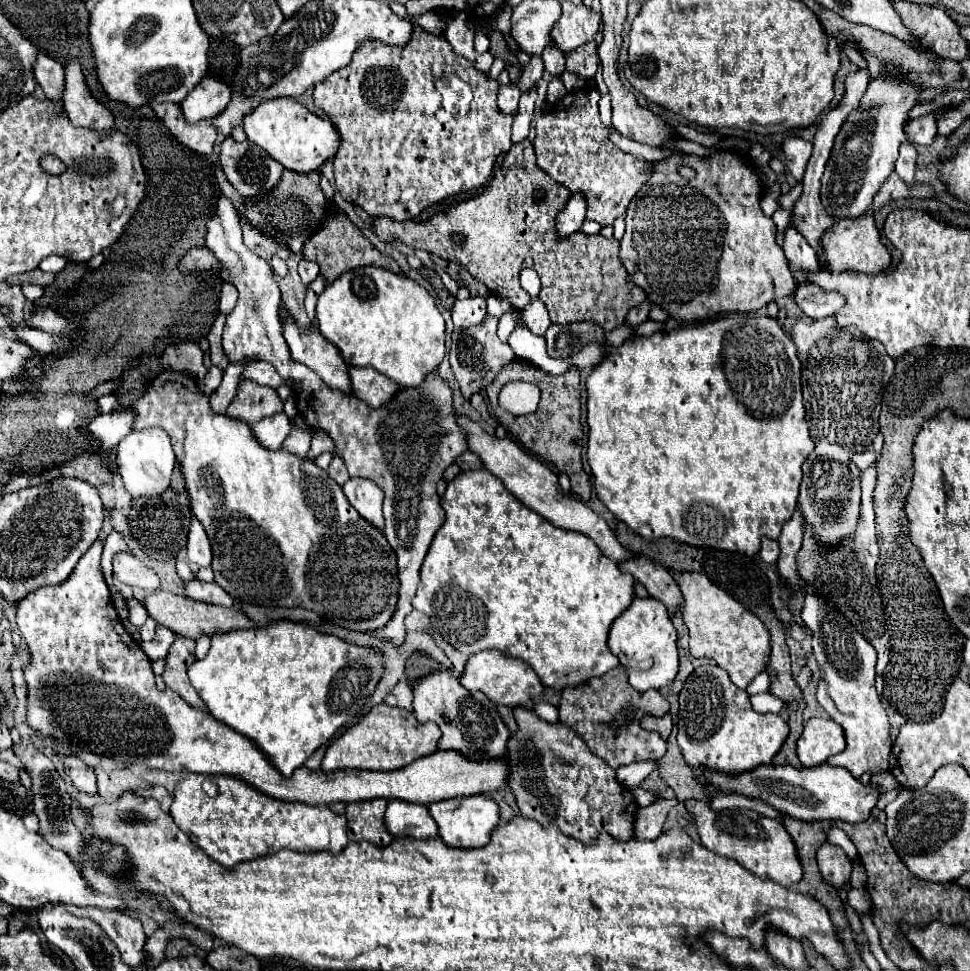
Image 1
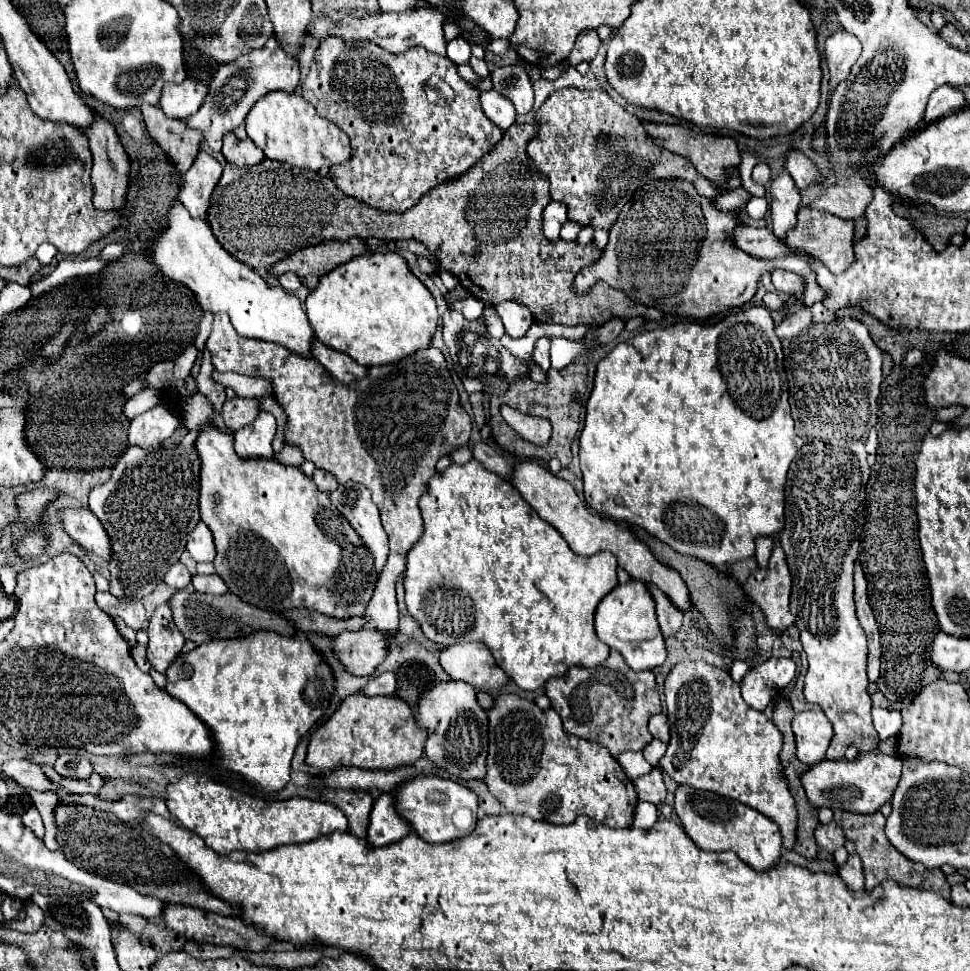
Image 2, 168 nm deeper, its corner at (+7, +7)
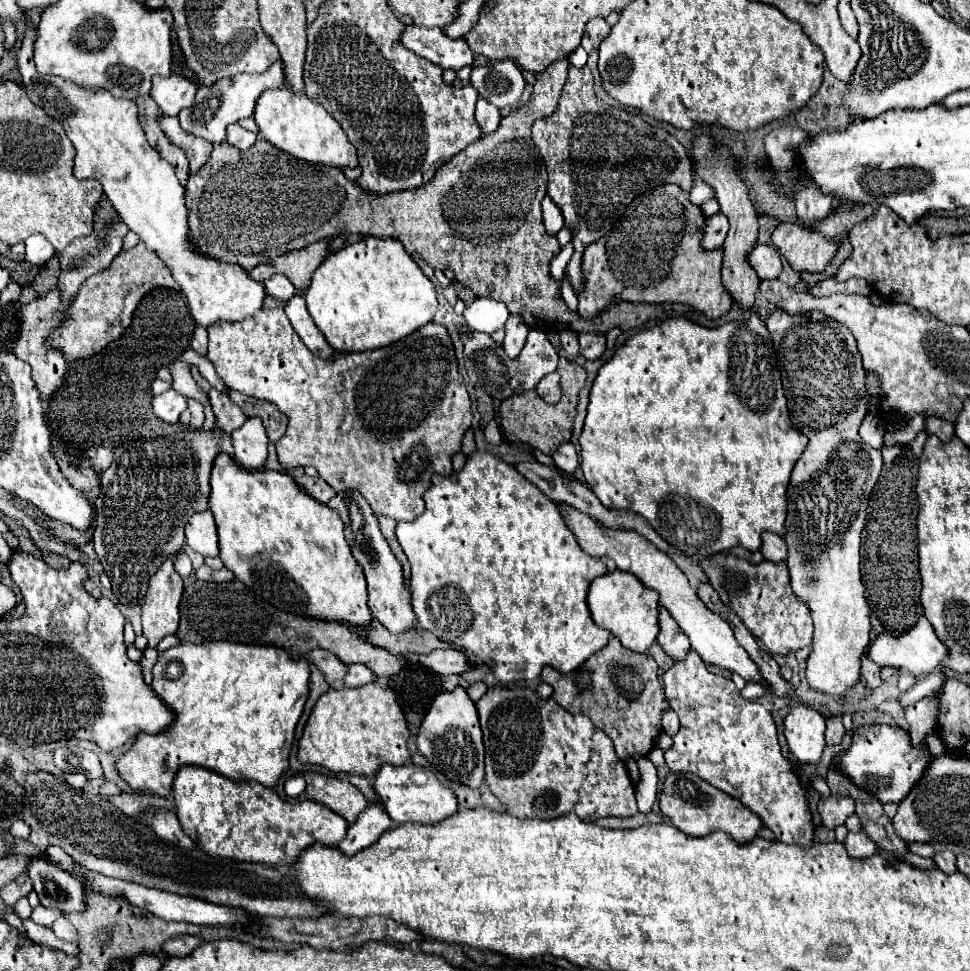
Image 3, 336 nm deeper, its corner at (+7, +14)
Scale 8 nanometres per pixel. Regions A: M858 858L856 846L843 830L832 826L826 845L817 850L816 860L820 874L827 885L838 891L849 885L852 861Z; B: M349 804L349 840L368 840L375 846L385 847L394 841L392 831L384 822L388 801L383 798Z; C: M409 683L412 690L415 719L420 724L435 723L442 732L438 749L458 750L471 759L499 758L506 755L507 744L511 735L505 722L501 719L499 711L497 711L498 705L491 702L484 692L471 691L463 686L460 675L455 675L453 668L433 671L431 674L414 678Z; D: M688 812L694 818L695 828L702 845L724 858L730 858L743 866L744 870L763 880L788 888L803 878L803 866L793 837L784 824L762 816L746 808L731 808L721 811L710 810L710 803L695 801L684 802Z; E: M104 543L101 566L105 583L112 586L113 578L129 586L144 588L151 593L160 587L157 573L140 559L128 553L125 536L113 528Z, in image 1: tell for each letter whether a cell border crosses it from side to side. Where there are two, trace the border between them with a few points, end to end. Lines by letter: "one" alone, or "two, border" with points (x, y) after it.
A: two, border (827, 841), (837, 845), (852, 860)
B: one
C: one
D: one
E: two, border (127, 551), (119, 551), (112, 558), (111, 571), (113, 577)

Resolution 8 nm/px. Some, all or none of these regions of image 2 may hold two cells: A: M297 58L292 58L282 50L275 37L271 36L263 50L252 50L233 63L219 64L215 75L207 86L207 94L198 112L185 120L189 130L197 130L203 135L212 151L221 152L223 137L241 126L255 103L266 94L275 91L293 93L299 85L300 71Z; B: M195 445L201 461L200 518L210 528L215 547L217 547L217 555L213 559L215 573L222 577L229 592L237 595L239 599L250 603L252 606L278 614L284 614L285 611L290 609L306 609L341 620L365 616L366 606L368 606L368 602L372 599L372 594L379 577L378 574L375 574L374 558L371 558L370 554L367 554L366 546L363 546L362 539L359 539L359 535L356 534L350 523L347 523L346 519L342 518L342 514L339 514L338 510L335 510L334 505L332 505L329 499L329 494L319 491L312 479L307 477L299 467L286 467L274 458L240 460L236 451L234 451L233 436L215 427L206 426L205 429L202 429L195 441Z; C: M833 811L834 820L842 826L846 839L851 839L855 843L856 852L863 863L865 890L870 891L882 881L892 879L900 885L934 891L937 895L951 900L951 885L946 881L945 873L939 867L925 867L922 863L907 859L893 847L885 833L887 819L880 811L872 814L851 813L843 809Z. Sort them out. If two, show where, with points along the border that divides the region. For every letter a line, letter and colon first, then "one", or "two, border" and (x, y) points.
A: one
B: one
C: one

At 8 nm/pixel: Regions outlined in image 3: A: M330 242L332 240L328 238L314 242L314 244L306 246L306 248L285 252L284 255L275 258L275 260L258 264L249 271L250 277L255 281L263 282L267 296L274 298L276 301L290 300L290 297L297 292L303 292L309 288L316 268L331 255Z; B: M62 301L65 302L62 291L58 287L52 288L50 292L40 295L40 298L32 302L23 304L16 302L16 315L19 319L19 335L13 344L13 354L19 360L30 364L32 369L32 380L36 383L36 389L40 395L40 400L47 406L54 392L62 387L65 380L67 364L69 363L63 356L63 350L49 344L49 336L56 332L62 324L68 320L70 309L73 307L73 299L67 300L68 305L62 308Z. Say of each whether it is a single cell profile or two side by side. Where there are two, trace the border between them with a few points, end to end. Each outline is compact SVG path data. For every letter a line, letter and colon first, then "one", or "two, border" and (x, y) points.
A: two, border (263, 282), (274, 273), (281, 272), (289, 277), (298, 291)
B: one

